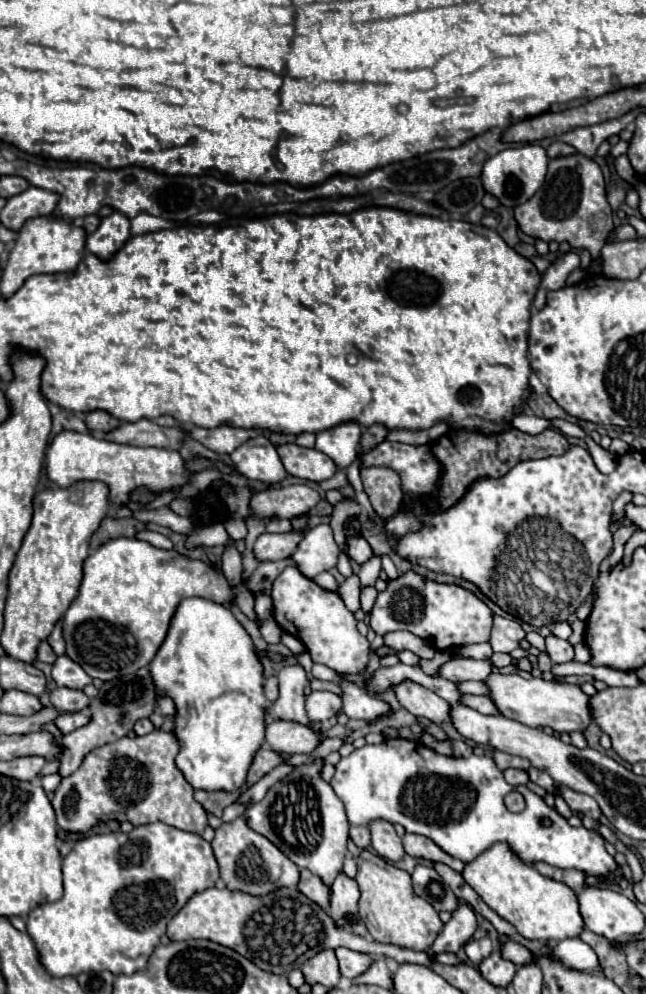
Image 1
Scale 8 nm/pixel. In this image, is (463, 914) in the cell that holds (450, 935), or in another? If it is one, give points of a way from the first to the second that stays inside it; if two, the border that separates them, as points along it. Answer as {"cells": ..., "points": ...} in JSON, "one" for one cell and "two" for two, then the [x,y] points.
{"cells":"one","points":[[462,936]]}

